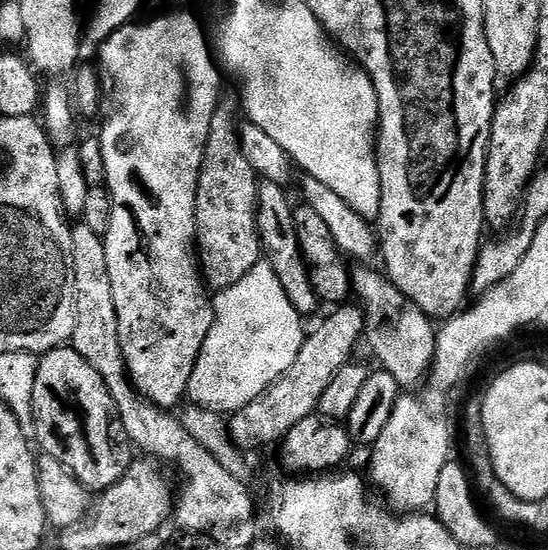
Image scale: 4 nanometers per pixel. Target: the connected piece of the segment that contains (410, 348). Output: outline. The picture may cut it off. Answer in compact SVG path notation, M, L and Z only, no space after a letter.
M366 264L359 265L352 274L352 290L359 303L366 302L364 313L366 316L365 341L370 341L370 346L374 349L374 354L378 357L377 365L381 369L389 372L399 387L414 386L418 381L425 379L429 375L434 364L434 353L438 347L438 335L435 323L416 304L406 301L406 297L391 284L385 273L369 270L371 267Z

